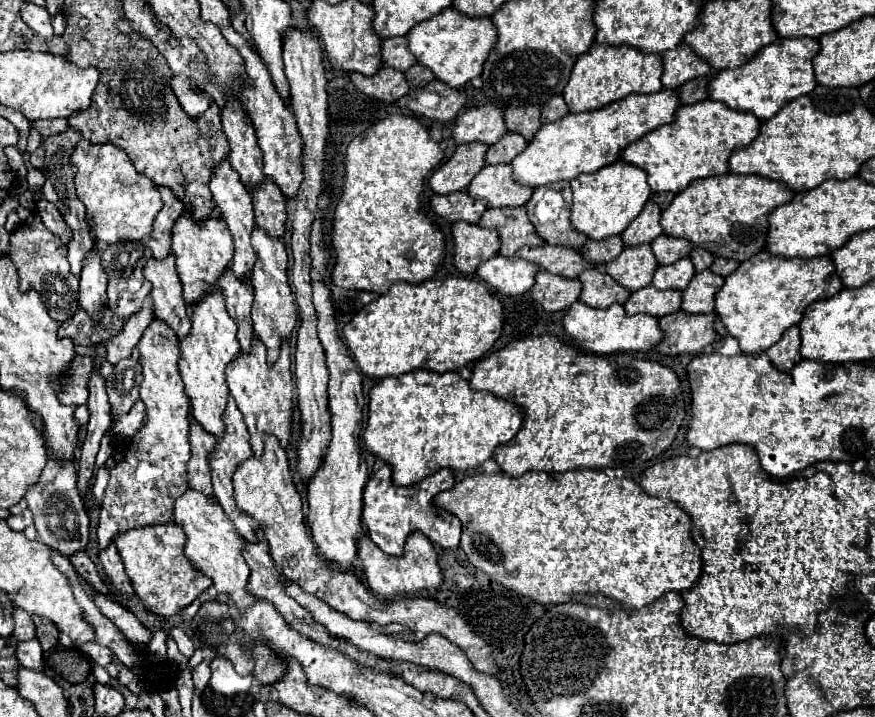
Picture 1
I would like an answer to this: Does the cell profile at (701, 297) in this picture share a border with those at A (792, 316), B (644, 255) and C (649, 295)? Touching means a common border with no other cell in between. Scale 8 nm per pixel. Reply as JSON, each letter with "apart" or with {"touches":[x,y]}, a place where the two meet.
{"A":{"touches":[715,294]},"B":"apart","C":{"touches":[680,301]}}

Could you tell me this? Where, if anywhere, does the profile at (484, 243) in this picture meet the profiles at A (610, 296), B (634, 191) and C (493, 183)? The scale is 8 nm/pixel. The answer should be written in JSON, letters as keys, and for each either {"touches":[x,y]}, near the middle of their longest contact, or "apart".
{"A":"apart","B":"apart","C":"apart"}

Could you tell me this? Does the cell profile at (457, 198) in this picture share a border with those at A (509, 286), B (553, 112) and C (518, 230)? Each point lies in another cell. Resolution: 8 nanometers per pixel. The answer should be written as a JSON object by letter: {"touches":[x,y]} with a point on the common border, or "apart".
{"A":"apart","B":"apart","C":{"touches":[481,216]}}

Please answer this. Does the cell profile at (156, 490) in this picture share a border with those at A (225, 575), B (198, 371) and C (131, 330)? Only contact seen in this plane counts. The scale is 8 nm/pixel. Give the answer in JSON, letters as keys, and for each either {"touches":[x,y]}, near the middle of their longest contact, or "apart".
{"A":{"touches":[173,503]},"B":{"touches":[180,376]},"C":{"touches":[144,329]}}

